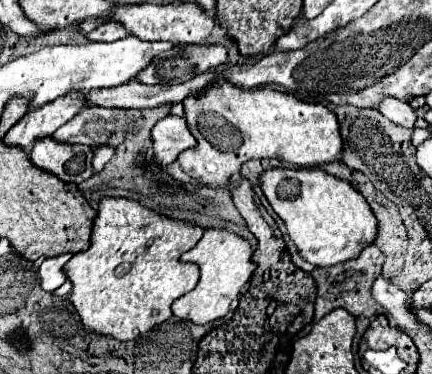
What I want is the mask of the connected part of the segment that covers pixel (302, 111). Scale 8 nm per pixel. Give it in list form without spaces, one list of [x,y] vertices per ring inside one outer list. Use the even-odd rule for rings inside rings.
[[[220,81],[218,85],[208,87],[198,97],[186,97],[182,101],[186,111],[186,121],[196,137],[196,147],[180,153],[178,163],[186,175],[190,175],[200,185],[226,185],[234,173],[238,173],[238,167],[250,159],[280,159],[298,167],[320,167],[324,163],[338,161],[342,157],[344,145],[340,127],[336,121],[336,115],[320,105],[320,103],[306,103],[290,93],[280,93],[270,87],[264,89],[238,89],[232,83]]]

